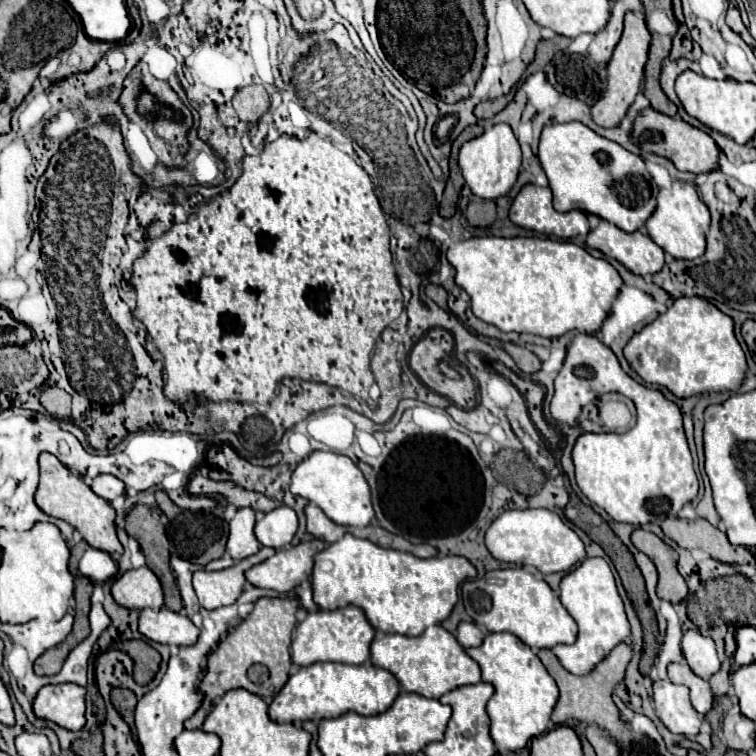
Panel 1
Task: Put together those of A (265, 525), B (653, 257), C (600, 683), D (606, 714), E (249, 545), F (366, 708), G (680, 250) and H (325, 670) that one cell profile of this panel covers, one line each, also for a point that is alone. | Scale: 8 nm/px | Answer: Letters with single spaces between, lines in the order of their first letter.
A
B
C D
E
F H
G

